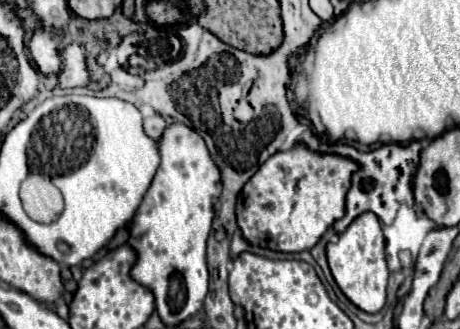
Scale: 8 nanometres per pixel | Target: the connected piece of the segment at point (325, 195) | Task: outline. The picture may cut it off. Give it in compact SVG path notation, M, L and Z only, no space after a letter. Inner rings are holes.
M297 143L287 151L271 155L247 181L237 201L237 223L243 237L259 247L269 247L283 253L311 249L323 233L343 217L345 197L351 187L351 175L359 169L349 157L335 153L317 153L307 145ZM265 205L273 205L267 209Z

